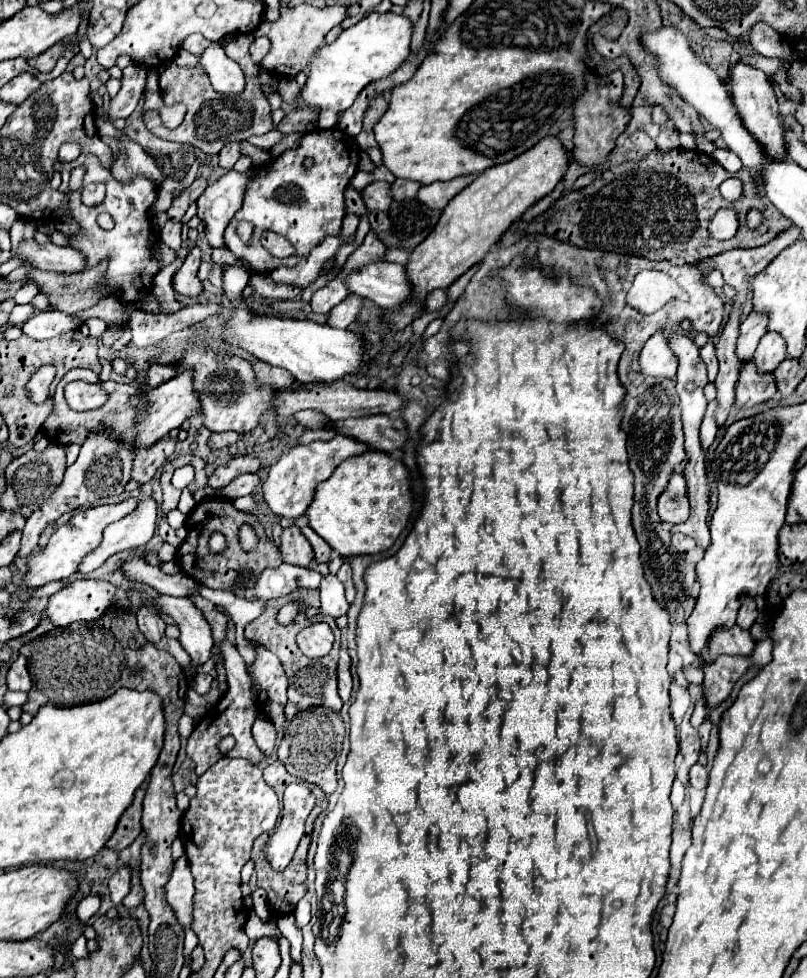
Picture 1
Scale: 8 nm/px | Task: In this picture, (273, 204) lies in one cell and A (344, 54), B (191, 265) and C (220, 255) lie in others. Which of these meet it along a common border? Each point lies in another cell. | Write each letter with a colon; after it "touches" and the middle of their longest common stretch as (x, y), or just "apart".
A: touches (328, 128)
B: apart
C: touches (235, 256)

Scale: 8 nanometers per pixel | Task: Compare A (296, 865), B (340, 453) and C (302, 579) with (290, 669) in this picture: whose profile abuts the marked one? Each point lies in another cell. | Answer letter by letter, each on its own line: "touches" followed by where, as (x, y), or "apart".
A: apart
B: apart
C: touches (292, 591)

